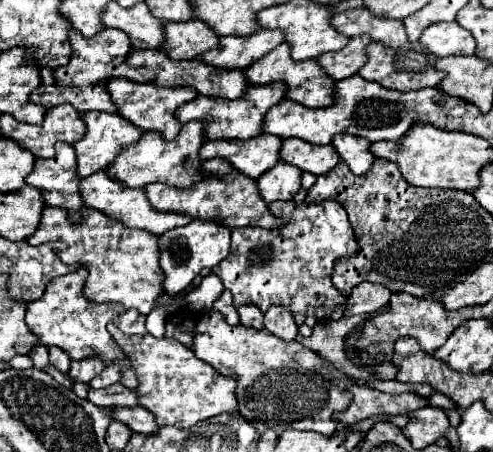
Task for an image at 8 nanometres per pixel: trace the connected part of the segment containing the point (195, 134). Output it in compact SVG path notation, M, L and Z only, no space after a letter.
M187 122L181 126L175 140L165 142L157 132L143 132L139 142L129 144L107 166L107 174L127 188L143 188L153 182L163 182L171 188L189 188L199 180L199 148L205 142L205 126L201 122Z

